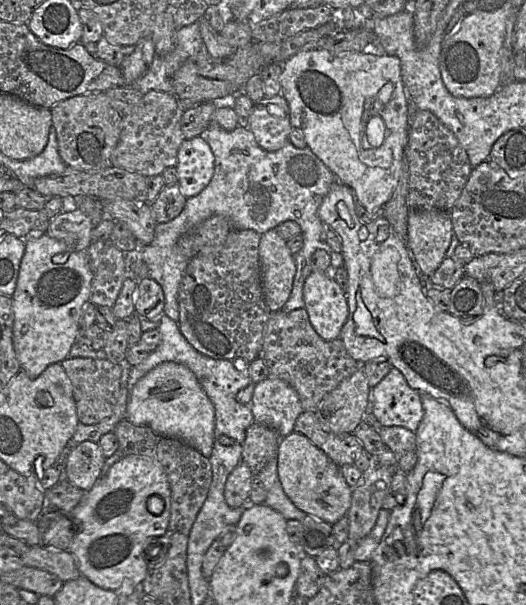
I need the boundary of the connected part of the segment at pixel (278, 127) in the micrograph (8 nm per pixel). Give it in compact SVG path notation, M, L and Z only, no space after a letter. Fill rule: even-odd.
M281 95L264 97L254 102L248 129L253 133L258 145L268 151L275 152L289 142L289 135L293 129L290 122L290 109L286 99ZM270 103L278 104L285 110L282 118L274 117L267 111Z

